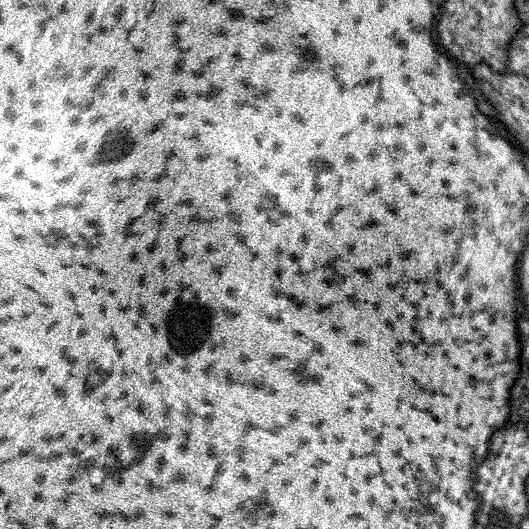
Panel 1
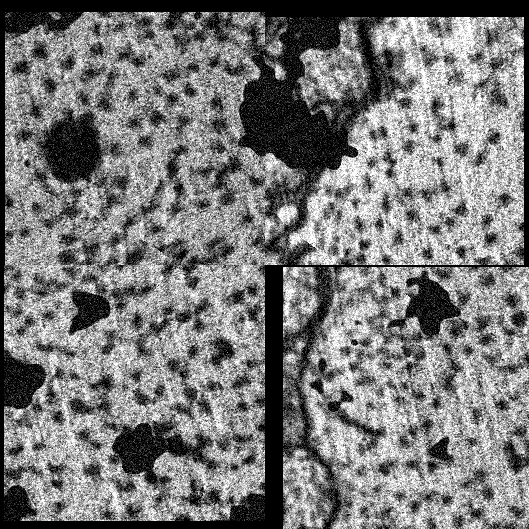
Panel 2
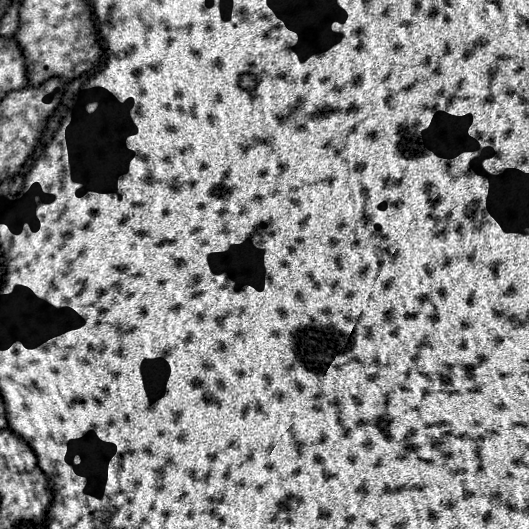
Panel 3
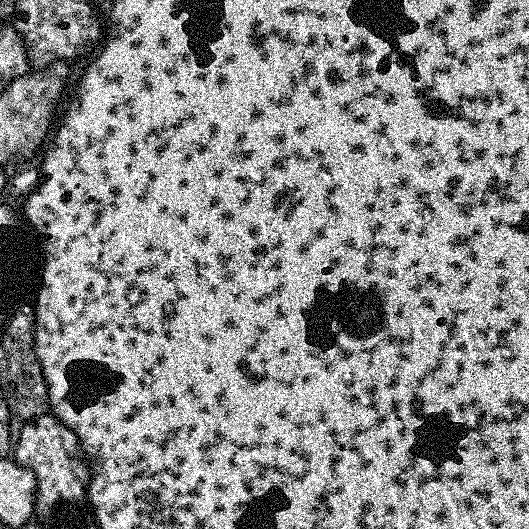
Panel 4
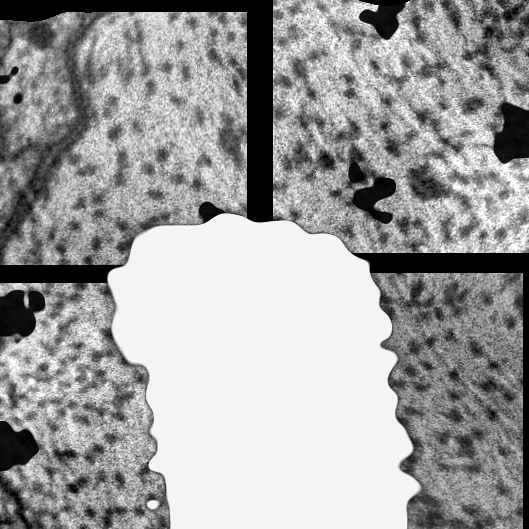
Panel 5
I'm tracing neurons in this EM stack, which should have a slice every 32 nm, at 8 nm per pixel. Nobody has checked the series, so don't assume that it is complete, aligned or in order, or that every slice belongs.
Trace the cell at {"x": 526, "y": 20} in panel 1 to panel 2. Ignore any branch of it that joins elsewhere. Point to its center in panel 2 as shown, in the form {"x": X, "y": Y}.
{"x": 276, "y": 49}

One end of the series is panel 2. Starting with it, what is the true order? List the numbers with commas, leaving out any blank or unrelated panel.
2, 4, 5, 3, 1

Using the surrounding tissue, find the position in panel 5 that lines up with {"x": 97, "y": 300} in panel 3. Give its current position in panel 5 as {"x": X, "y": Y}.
{"x": 94, "y": 363}

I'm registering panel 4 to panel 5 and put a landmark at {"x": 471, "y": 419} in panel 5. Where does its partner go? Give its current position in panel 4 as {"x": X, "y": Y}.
{"x": 513, "y": 307}

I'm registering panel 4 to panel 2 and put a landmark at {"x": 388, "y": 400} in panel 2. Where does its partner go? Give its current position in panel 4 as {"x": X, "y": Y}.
{"x": 120, "y": 345}

